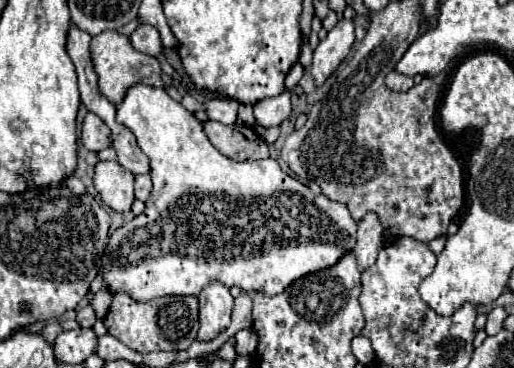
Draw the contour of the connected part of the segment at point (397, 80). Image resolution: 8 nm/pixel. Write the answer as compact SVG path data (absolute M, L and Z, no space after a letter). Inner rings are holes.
M391 72L391 74L385 78L385 82L387 82L387 86L389 86L391 90L395 90L395 92L407 92L407 90L411 90L411 86L413 86L413 80L411 80L409 76L399 74L399 72Z

